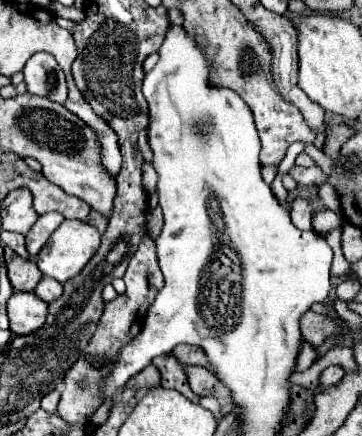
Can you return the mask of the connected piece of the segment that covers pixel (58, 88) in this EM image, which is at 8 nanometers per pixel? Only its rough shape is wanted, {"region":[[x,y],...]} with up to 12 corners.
{"region":[[48,52],[24,66],[28,92],[64,104],[64,72]]}

